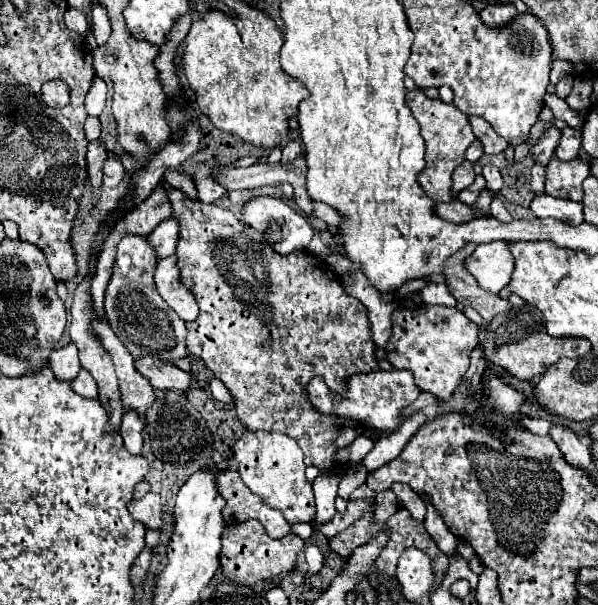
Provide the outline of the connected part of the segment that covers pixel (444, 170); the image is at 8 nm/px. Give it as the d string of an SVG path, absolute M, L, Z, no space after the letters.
M422 90L408 92L406 96L408 106L412 108L414 118L420 124L420 134L426 140L426 168L422 170L418 182L424 188L424 192L434 202L450 202L450 186L452 186L452 172L466 160L466 148L474 142L472 126L468 120L468 114L462 114L456 104L444 104L442 100L430 100L424 96Z

